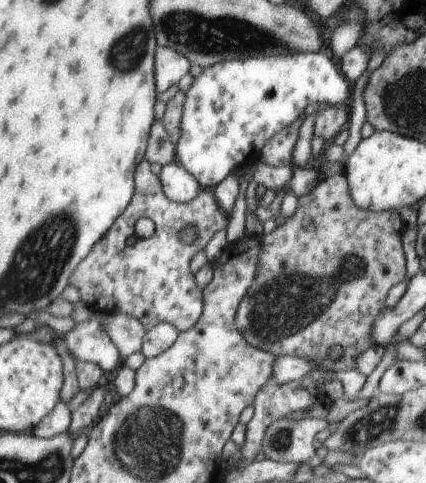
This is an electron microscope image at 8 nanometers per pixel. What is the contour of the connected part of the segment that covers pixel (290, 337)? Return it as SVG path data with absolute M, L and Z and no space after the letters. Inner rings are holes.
M344 171L333 176L321 175L310 193L299 195L296 212L283 225L257 238L257 277L237 307L235 327L247 343L261 351L273 352L275 357L282 354L307 357L323 371L355 370L358 356L376 346L371 331L385 307L387 293L405 279L404 230L398 210L369 211L354 205ZM331 347L343 349L341 359L329 359Z

